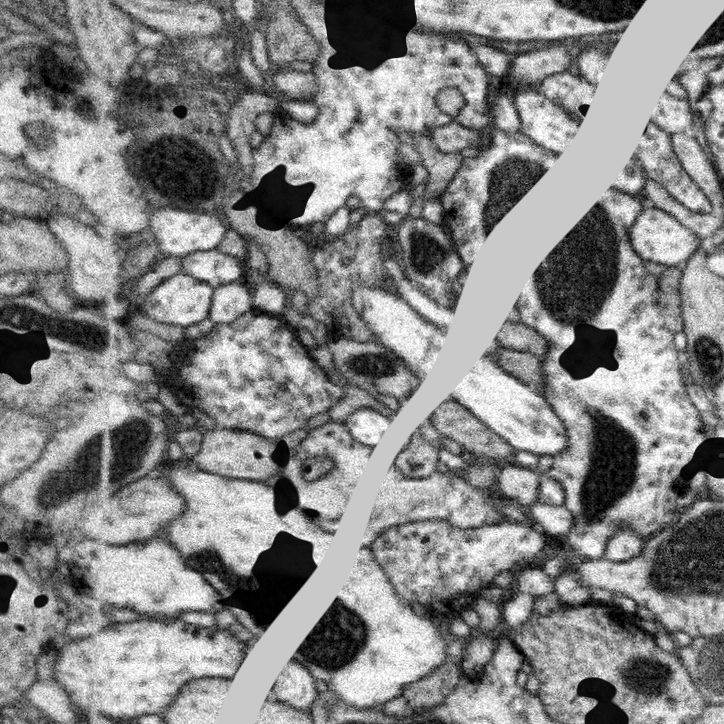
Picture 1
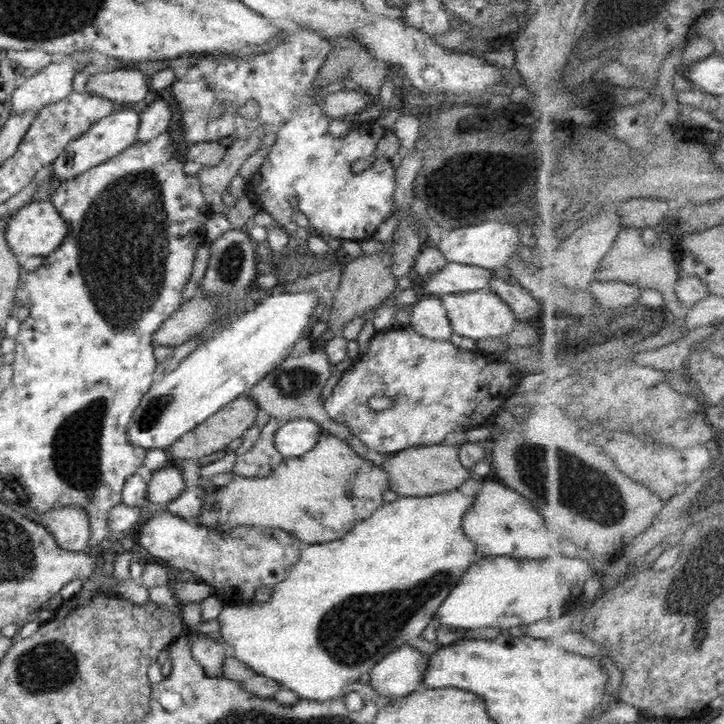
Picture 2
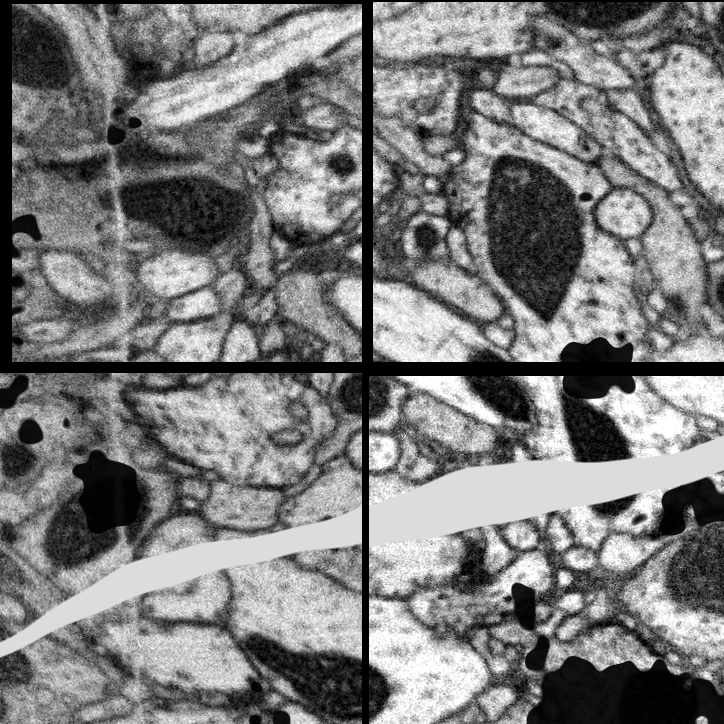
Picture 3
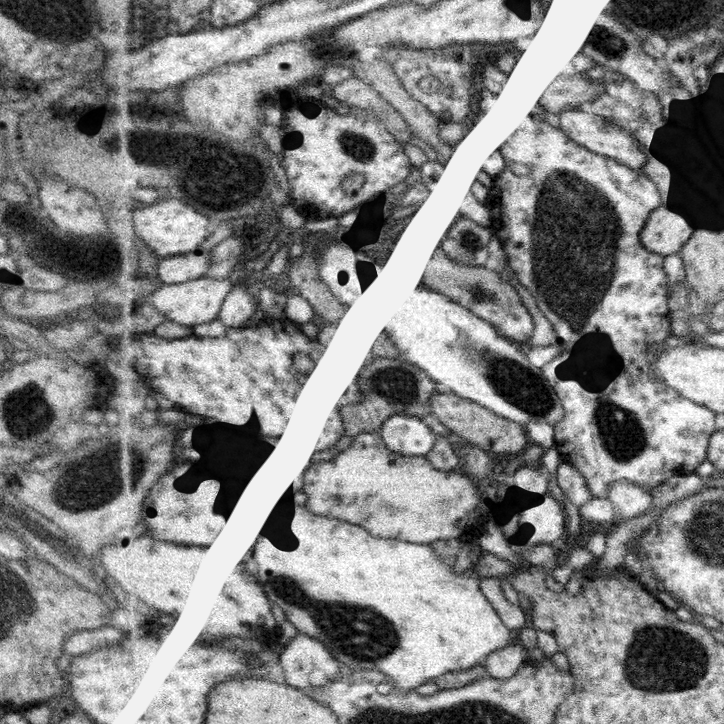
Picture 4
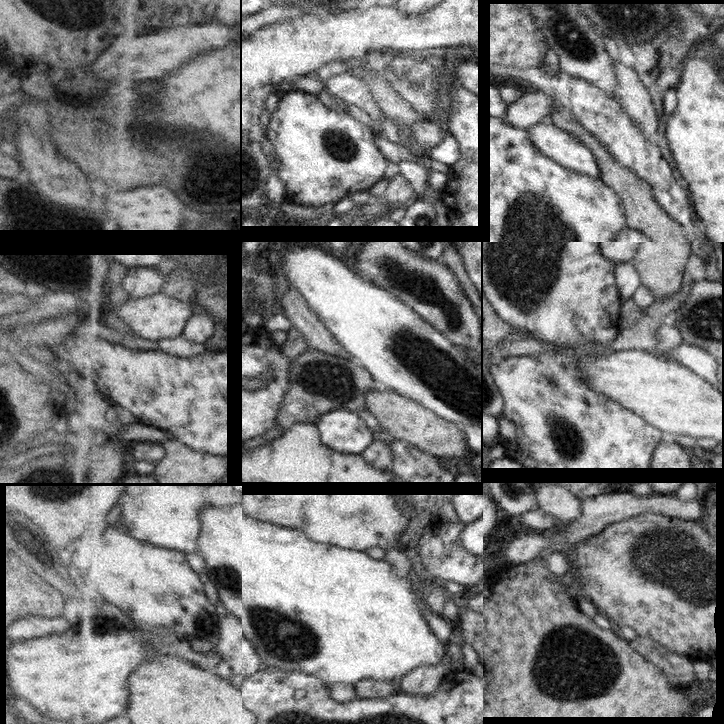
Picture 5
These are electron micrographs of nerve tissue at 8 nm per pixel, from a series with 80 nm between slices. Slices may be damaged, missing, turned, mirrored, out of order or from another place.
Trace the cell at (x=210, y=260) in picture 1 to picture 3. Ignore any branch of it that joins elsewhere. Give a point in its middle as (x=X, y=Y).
(x=204, y=304)

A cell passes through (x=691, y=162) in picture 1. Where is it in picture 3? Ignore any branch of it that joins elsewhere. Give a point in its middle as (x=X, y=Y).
(x=631, y=102)

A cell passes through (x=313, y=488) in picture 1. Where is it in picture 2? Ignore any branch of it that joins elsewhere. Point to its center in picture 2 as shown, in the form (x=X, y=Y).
(x=317, y=497)

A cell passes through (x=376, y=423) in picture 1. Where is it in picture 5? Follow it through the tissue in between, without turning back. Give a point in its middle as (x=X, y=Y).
(x=343, y=431)

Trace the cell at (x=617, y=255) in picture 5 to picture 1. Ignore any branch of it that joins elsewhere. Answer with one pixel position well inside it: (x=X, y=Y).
(x=658, y=237)

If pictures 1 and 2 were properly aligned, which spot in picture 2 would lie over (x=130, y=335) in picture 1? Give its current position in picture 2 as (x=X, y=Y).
(x=529, y=347)

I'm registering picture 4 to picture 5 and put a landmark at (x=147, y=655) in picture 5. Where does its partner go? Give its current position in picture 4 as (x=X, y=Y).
(x=215, y=669)

